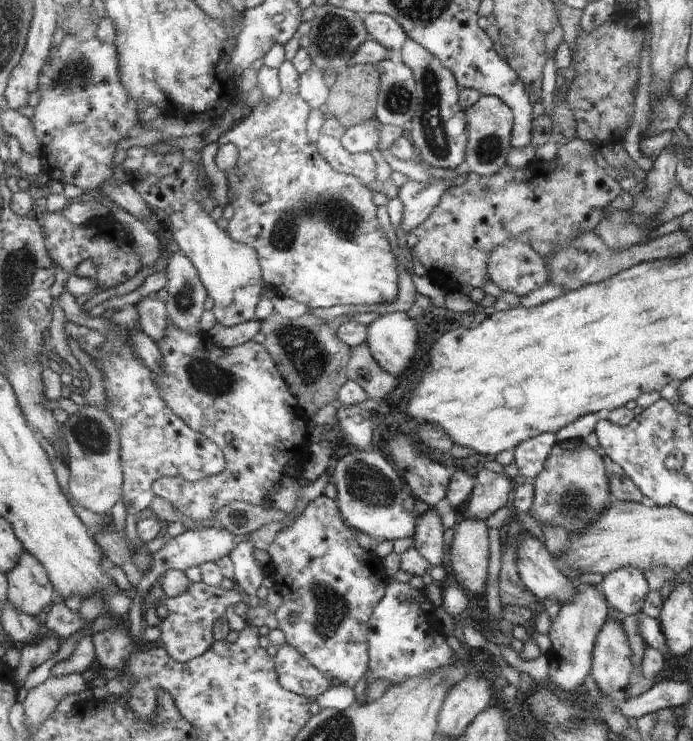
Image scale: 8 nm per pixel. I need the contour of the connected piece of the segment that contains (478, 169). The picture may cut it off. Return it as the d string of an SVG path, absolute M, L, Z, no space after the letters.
M485 95L467 112L467 123L470 145L467 151L467 162L471 173L482 177L498 175L509 164L509 157L514 150L513 133L515 130L515 113L502 98Z

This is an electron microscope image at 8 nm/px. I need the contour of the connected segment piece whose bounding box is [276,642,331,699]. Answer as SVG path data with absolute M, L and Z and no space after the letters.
M288 642L279 648L276 660L281 684L290 691L317 699L331 687L331 681Z

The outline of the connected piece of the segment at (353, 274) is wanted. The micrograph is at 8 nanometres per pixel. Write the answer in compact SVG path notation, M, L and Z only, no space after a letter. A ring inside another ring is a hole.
M283 92L283 96L273 106L266 107L263 103L259 103L249 116L220 138L219 145L234 144L240 155L240 160L235 169L228 170L229 186L233 187L237 193L237 197L230 200L230 203L234 206L235 216L230 221L228 232L234 239L247 243L258 250L265 280L272 288L276 289L277 293L307 305L309 308L332 307L337 304L374 306L374 304L394 303L400 296L401 263L396 258L395 251L392 250L392 244L387 238L386 230L380 224L378 206L374 202L374 192L370 188L366 188L357 177L336 171L325 160L318 144L309 138L309 119L312 112L313 107L310 102L307 102L300 94L290 95ZM260 190L265 191L271 197L267 204L260 205L254 201L257 192Z

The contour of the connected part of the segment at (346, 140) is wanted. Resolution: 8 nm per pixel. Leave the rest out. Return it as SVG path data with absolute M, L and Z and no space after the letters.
M376 118L348 129L342 138L344 147L353 154L377 153L382 143L380 124Z

